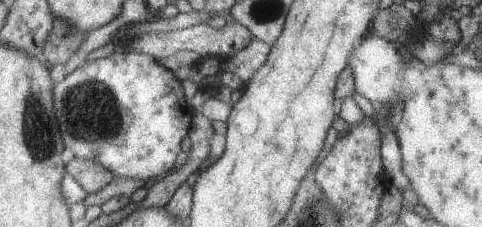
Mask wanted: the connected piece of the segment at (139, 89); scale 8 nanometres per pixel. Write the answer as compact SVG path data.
M116 49L105 59L86 59L84 65L54 85L53 103L62 141L75 157L94 159L118 178L132 177L148 184L173 170L181 141L191 130L192 111L181 81L157 59L139 52Z

